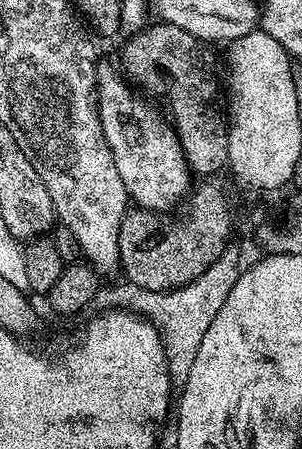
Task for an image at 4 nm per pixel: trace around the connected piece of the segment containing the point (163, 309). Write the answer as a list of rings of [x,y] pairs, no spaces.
[[[228,246],[222,251],[220,258],[216,262],[212,262],[212,266],[208,266],[208,270],[204,270],[204,274],[200,274],[200,278],[196,278],[191,284],[185,284],[182,288],[171,288],[168,292],[157,292],[156,290],[144,290],[143,287],[131,283],[127,285],[128,298],[132,301],[131,309],[138,315],[147,317],[150,323],[158,327],[158,332],[162,336],[162,345],[166,348],[170,379],[175,385],[185,385],[188,370],[192,370],[192,362],[196,362],[196,354],[200,350],[200,342],[204,338],[204,333],[207,332],[208,326],[212,326],[212,318],[216,318],[220,306],[224,306],[224,298],[228,298],[239,275],[238,252],[234,246]]]

